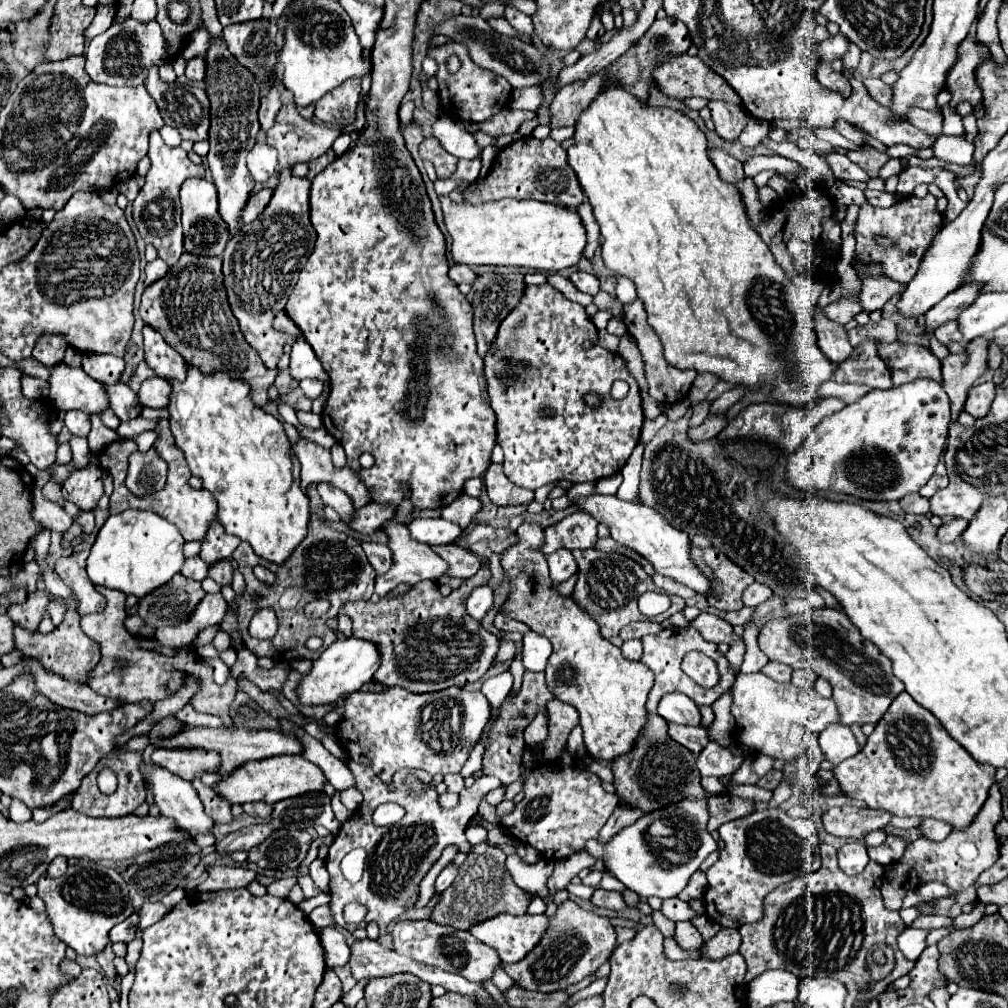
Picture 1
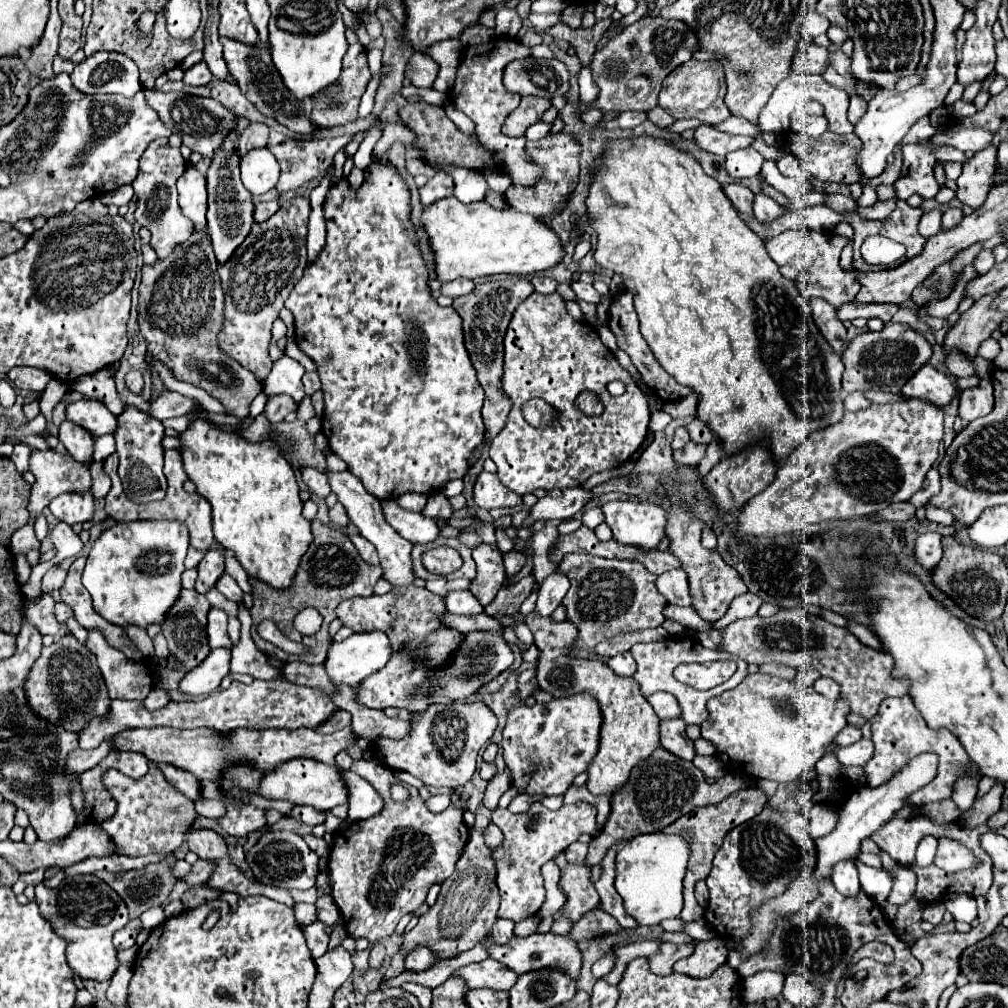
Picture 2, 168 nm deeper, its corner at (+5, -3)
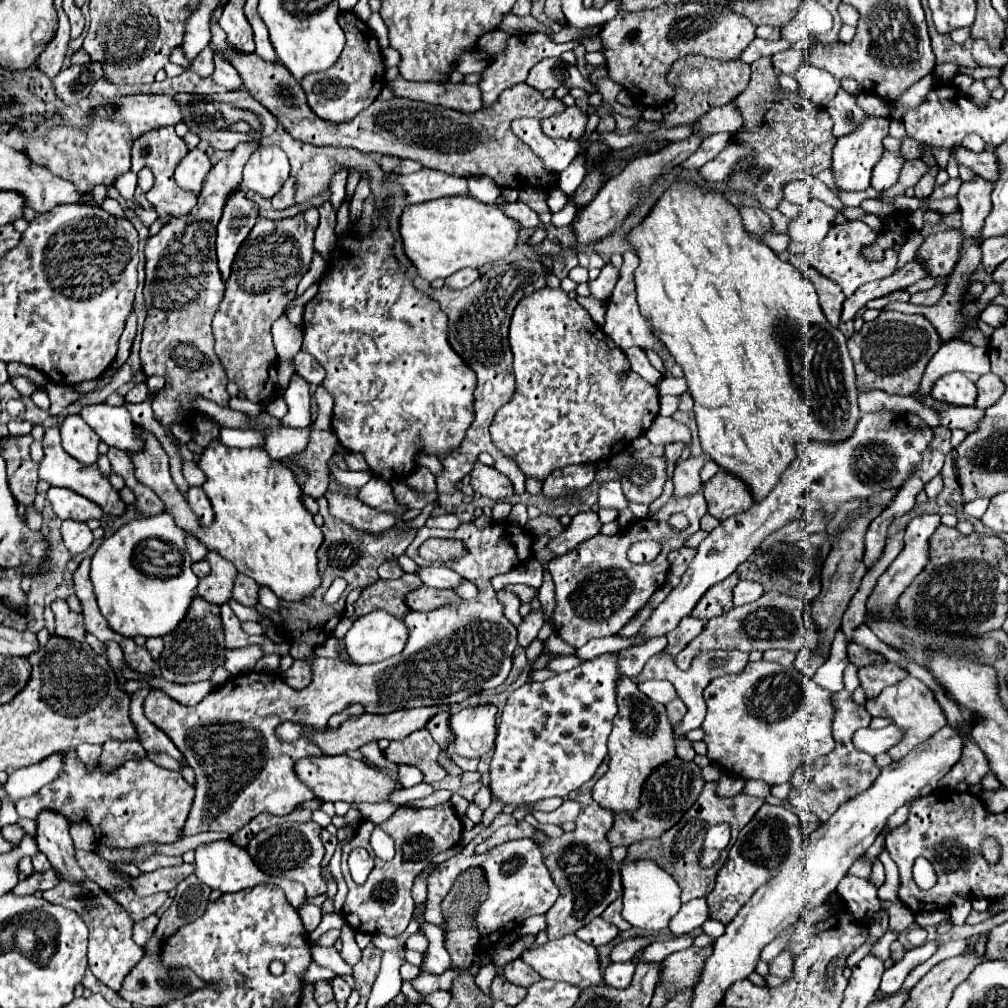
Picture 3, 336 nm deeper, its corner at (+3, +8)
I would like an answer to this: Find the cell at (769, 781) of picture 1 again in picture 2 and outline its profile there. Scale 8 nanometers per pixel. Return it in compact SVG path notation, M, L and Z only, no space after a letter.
M747 787L747 789L741 789L737 793L731 793L725 801L717 803L717 805L711 805L711 807L701 807L681 819L677 819L675 823L671 823L665 833L677 833L677 831L689 831L689 837L693 839L693 853L691 853L691 859L689 859L689 865L687 865L687 873L685 873L685 879L683 879L683 899L685 899L685 905L683 905L683 911L681 911L681 919L683 921L697 921L703 917L703 907L697 903L695 895L693 895L693 887L699 879L705 879L709 875L709 869L711 869L711 863L713 863L713 857L717 853L717 849L721 847L721 841L725 837L725 833L745 821L749 821L751 817L759 815L763 811L763 805L767 803L767 795L759 789L759 787Z

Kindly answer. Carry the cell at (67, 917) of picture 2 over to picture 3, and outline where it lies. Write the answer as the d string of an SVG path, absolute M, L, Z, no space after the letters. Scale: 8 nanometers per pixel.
M87 880L79 886L67 886L67 882L59 882L55 888L43 892L43 898L51 904L61 904L65 908L75 910L81 920L89 928L89 968L91 972L111 990L119 992L125 976L139 964L145 956L145 950L133 942L133 922L127 918L127 912L121 906L115 906L109 894L103 894L95 882Z

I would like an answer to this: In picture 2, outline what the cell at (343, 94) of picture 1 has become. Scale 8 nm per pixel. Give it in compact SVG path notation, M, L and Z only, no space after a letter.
M347 31L347 41L349 41L349 51L347 51L345 61L343 61L343 73L339 77L339 85L331 85L323 93L313 95L311 121L317 127L323 127L323 129L345 125L345 123L357 119L357 109L359 109L361 95L365 93L365 87L371 79L371 73L369 73L369 67L367 67L367 49L359 43L359 39L353 31Z

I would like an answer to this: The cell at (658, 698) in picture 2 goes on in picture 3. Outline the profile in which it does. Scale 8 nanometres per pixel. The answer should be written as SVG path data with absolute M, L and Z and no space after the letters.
M645 680L645 682L637 684L637 686L647 698L651 698L651 700L655 700L659 704L667 704L667 702L671 702L671 698L677 696L675 688L667 680Z

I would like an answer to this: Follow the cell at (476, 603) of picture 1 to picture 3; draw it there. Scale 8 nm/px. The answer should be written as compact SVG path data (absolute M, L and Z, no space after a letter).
M427 566L427 568L419 568L419 578L425 586L433 586L433 588L453 588L457 586L463 578L459 574L455 574L451 568L447 566Z

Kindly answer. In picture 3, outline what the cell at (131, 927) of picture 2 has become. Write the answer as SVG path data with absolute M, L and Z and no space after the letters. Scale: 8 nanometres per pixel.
M153 914L151 918L145 918L143 922L135 922L133 926L133 938L135 938L135 944L139 946L145 946L149 942L149 938L153 936L155 928L157 928L157 922L159 918Z

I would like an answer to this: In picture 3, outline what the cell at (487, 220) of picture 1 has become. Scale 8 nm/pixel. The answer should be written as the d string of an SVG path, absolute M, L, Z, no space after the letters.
M439 198L421 204L409 204L399 216L399 234L403 240L403 252L417 268L417 274L425 280L447 278L461 268L481 268L483 264L503 260L517 244L519 222L507 218L499 208L477 202L475 198Z

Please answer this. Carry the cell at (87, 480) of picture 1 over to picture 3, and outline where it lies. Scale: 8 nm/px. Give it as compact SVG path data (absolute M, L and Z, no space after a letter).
M49 488L47 498L53 506L53 512L61 520L87 522L91 518L101 518L103 516L103 510L95 502L91 502L91 500L71 492L67 488Z

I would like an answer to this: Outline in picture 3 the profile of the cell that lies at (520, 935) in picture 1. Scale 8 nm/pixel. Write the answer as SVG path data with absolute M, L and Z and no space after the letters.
M569 934L567 938L559 940L549 940L539 948L529 948L521 956L527 964L531 964L543 978L555 980L555 982L567 982L571 986L577 986L581 990L591 988L591 986L605 986L603 974L599 970L599 954L597 948L579 940L575 934Z

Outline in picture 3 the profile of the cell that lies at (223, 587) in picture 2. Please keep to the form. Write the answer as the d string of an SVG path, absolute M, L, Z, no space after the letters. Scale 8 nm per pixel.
M239 574L235 580L235 590L233 590L233 598L237 602L241 602L243 606L255 606L257 598L259 598L259 586L255 580Z

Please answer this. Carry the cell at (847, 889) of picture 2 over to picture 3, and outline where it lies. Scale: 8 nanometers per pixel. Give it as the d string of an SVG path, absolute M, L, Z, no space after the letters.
M847 874L843 882L839 882L837 892L845 900L845 906L853 914L853 918L861 920L863 926L867 928L871 924L873 914L881 908L877 898L877 888L865 878Z

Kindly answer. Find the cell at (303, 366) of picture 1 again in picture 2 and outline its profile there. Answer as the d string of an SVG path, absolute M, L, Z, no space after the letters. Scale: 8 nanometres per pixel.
M283 355L279 361L273 363L273 369L269 377L263 381L263 391L267 395L279 395L285 393L293 397L297 403L303 399L303 383L301 377L305 375L305 369L299 361Z

